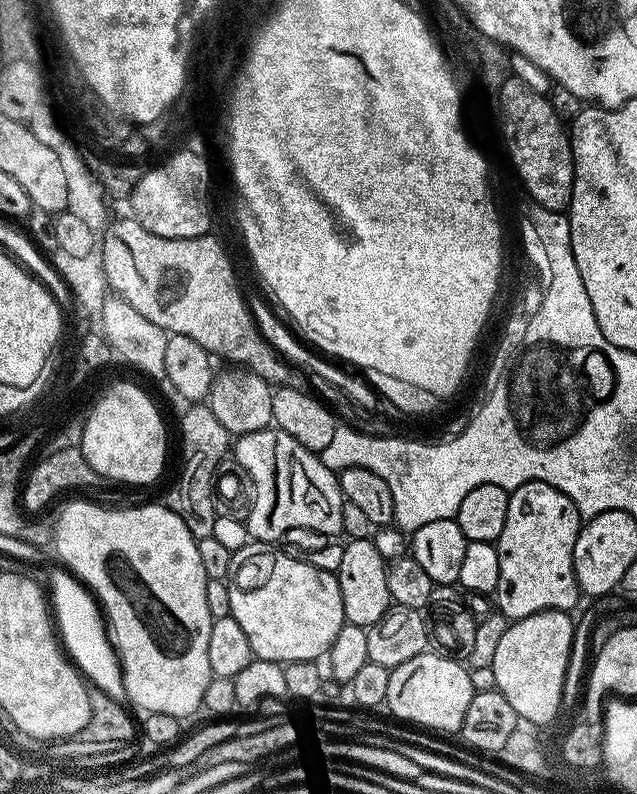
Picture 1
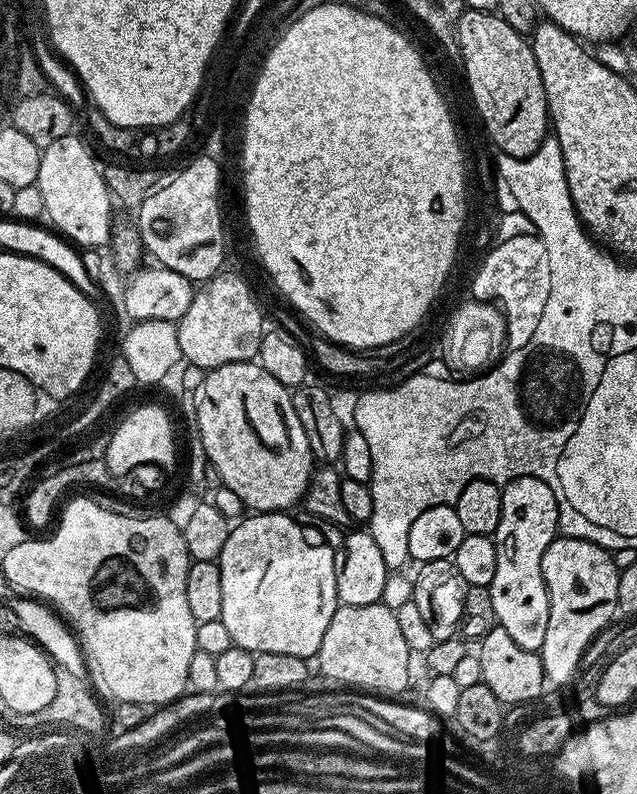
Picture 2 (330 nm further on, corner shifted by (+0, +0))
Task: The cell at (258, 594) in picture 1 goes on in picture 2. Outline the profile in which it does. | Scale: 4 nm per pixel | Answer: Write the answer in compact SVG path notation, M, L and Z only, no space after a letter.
M287 511L283 512L258 512L248 514L231 529L226 538L226 546L222 546L222 554L218 561L222 570L222 614L220 619L226 622L226 630L230 630L230 638L237 648L244 648L253 654L258 652L269 652L270 654L294 654L312 658L319 653L322 646L322 634L326 634L326 626L330 626L330 618L334 618L338 607L336 598L336 570L338 567L338 556L331 548L321 546L319 543L311 544L304 537L304 532L300 529L300 524L296 520L291 520Z

